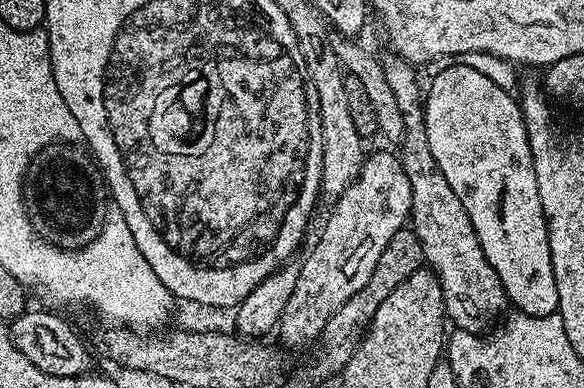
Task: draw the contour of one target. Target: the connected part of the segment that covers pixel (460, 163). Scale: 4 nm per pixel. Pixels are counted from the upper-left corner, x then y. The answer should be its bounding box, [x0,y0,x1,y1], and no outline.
[426,61,559,315]

